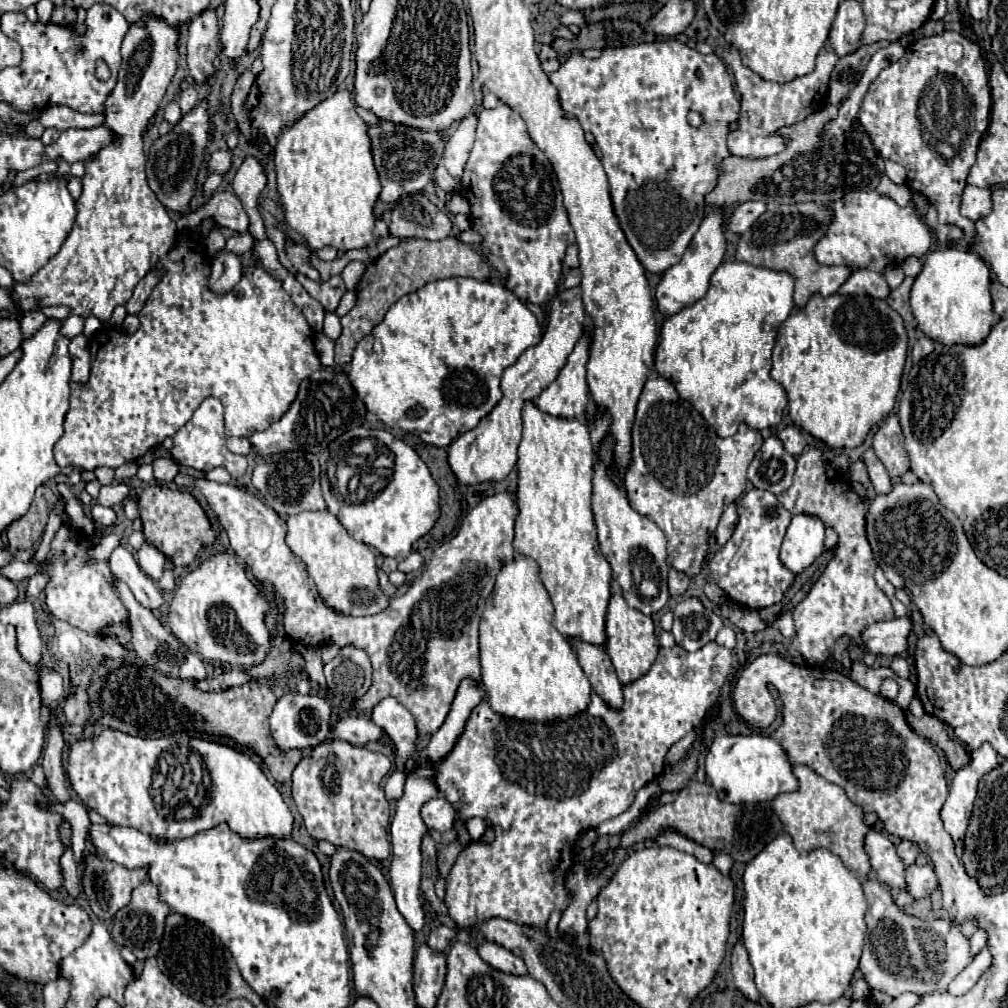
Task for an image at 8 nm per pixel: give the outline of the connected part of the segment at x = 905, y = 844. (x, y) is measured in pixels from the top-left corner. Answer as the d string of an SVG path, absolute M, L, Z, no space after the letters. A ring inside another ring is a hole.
M902 839L902 841L900 841L900 845L898 845L898 855L904 859L906 865L912 865L918 853L920 853L920 849L916 847L916 843L912 843L912 841L908 841L908 839Z

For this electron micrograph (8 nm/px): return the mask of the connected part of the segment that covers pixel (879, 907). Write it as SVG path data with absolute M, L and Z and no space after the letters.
M874 877L866 879L862 887L868 897L868 931L860 957L860 971L870 989L882 991L890 997L898 997L906 991L916 995L946 991L950 981L972 961L970 941L960 933L958 925L950 919L922 921L906 915L894 903L890 891Z

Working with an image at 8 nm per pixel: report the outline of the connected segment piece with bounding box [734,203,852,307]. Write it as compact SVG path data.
M790 203L768 209L756 223L740 235L734 257L756 267L768 267L772 271L786 271L794 277L794 303L804 307L814 293L834 295L840 285L852 273L848 267L822 267L814 259L814 243L824 235L832 213L816 203Z

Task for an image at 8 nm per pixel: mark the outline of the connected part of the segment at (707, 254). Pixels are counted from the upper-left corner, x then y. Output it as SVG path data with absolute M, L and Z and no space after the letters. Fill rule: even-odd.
M710 213L702 225L698 227L696 235L692 237L688 249L684 251L680 263L672 265L668 271L664 271L660 283L656 285L656 303L658 311L664 315L674 315L680 311L680 307L688 307L688 303L696 303L696 299L702 299L708 291L708 283L716 267L722 263L724 251L726 251L726 239L722 229L724 217L718 213Z

